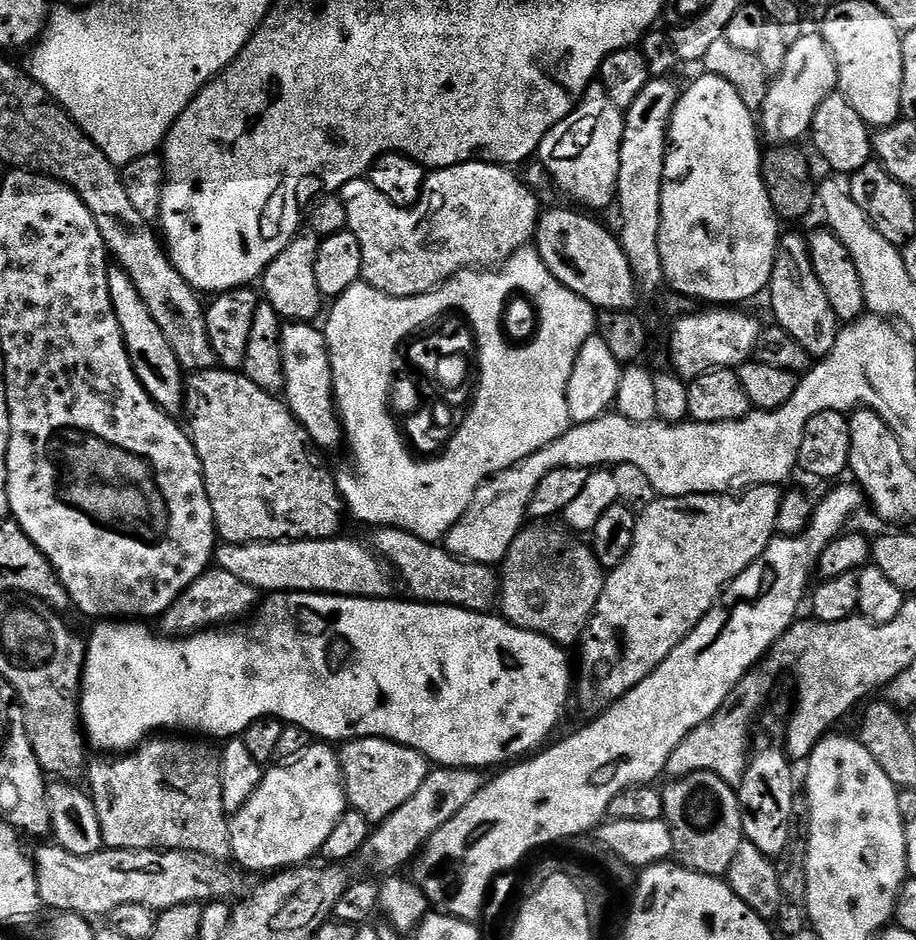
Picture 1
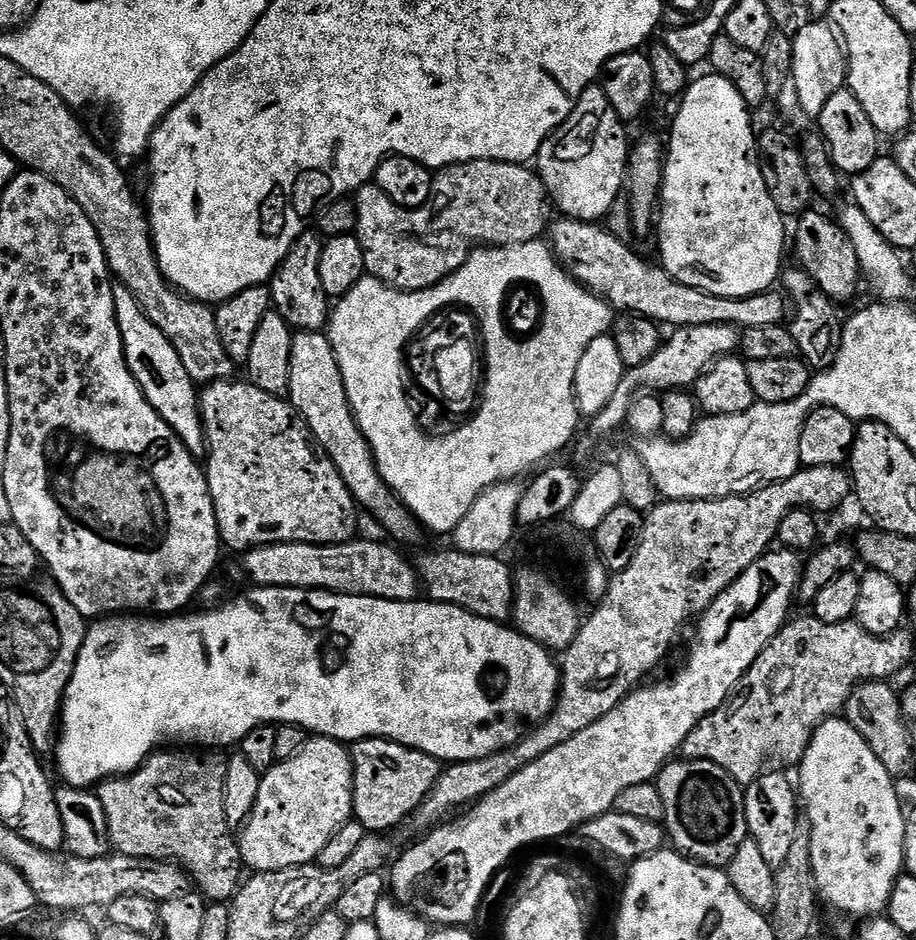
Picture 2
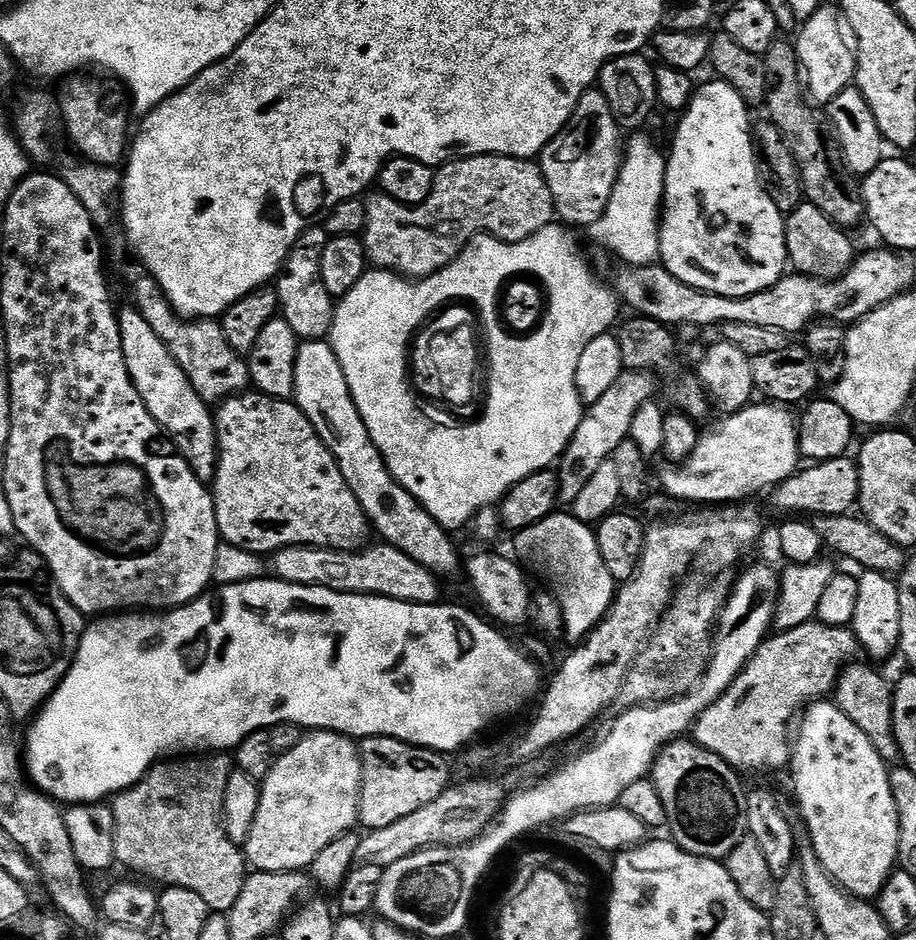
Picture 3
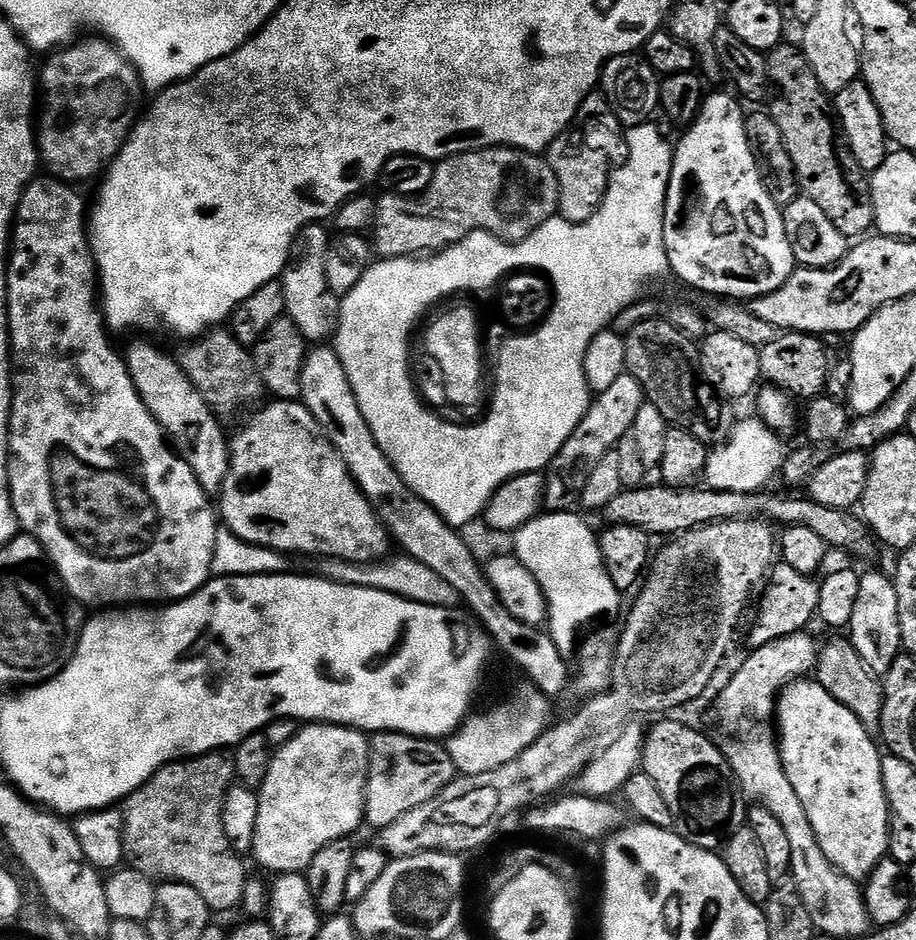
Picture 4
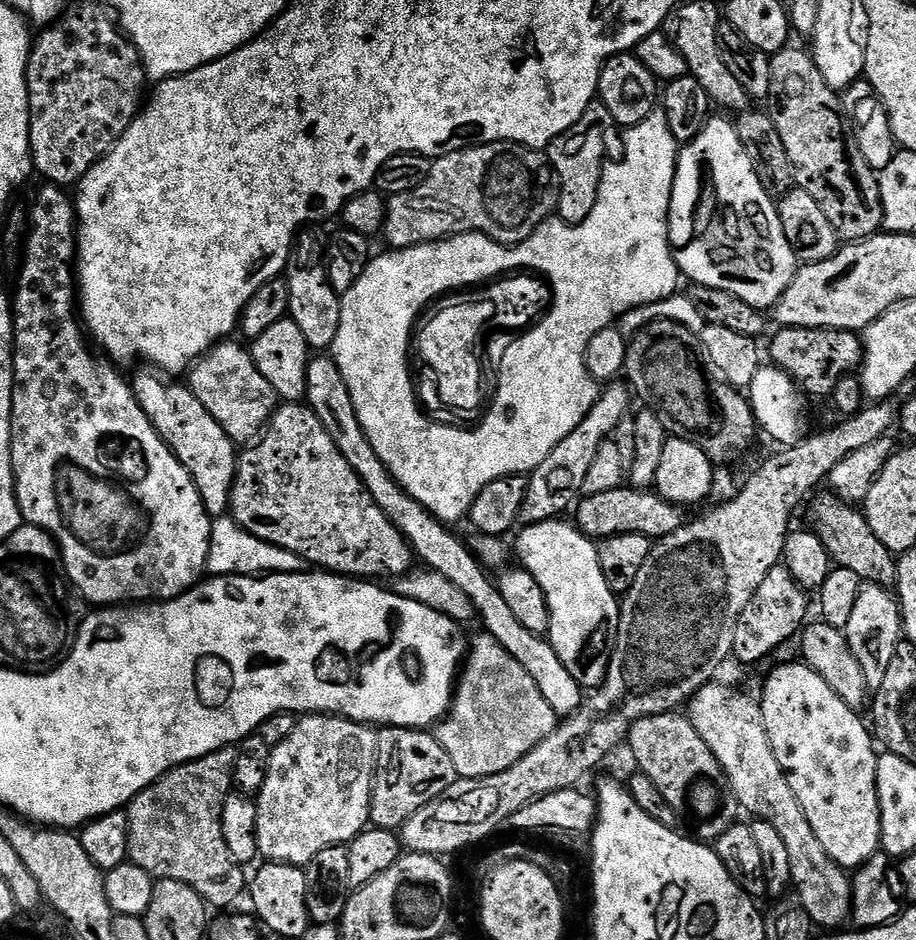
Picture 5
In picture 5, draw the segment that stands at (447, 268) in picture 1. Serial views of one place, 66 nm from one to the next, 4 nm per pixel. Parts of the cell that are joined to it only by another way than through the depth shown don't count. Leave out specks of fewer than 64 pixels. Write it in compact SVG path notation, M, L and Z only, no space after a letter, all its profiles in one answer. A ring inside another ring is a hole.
M499 140L435 157L430 174L422 186L412 192L387 197L387 202L388 213L382 236L388 239L389 249L409 248L415 244L426 244L430 240L443 240L446 236L457 236L460 232L481 232L491 240L511 246L530 239L538 226L559 209L560 180L541 149L515 144L512 140Z

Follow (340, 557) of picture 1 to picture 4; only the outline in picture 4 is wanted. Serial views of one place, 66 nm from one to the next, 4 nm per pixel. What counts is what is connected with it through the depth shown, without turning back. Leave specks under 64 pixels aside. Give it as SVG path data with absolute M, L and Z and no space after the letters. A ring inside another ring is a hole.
M407 554L389 555L375 564L355 564L338 558L324 558L319 561L319 575L323 579L341 584L342 586L358 586L370 590L382 590L386 594L394 594L403 600L418 602L422 606L438 606L439 608L456 608L461 603L460 596L439 574L434 574L430 566L418 562L413 556Z

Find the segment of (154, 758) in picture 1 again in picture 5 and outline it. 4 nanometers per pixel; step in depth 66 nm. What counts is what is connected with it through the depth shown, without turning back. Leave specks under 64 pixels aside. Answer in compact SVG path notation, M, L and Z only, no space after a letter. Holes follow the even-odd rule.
M235 747L219 748L197 760L191 760L170 769L155 784L146 786L127 805L128 814L128 860L142 866L146 874L156 880L173 880L186 882L194 890L198 890L204 903L216 910L228 910L241 895L246 892L246 872L230 854L226 846L226 838L222 838L222 806L226 806L226 798L233 795L232 771L234 770Z

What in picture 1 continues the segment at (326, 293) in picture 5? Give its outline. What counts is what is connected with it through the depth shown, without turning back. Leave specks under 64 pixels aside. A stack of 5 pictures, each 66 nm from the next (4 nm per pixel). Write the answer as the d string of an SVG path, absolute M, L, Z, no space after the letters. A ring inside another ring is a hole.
M302 230L270 262L270 266L262 277L262 296L267 304L274 306L274 310L284 322L316 322L319 321L326 308L326 297L318 290L318 281L314 275L314 261L318 259L318 246L321 237L311 230ZM325 304L325 308L324 308ZM324 308L324 309L323 309Z

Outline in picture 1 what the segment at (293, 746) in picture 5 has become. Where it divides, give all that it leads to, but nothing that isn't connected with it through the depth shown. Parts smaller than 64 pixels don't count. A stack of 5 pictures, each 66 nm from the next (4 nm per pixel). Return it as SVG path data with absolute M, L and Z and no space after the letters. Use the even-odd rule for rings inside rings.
M314 742L308 747L308 752L302 754L302 758L298 758L293 764L281 764L278 770L265 771L262 782L250 802L246 802L246 806L242 806L242 810L231 817L231 859L249 873L264 872L260 874L272 874L277 870L303 865L311 861L308 859L315 852L317 855L323 849L326 838L330 838L330 830L334 830L338 818L342 818L345 810L344 776L340 772L337 749L328 742Z

